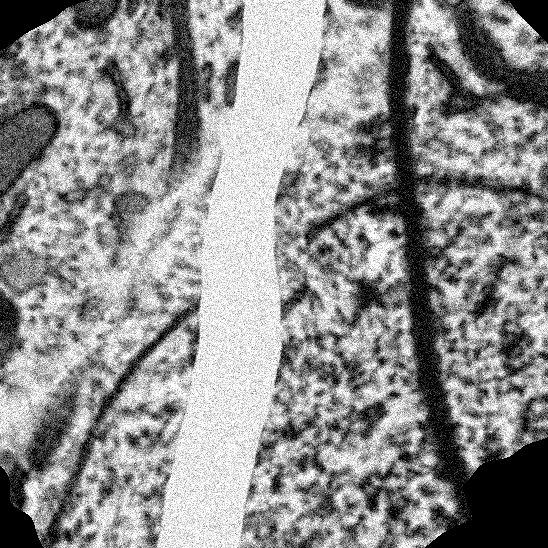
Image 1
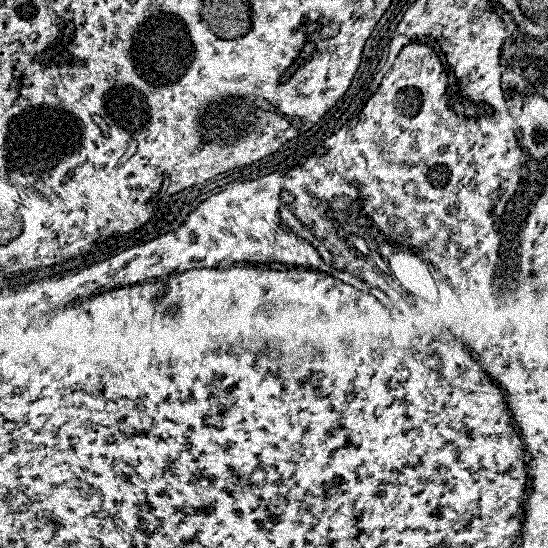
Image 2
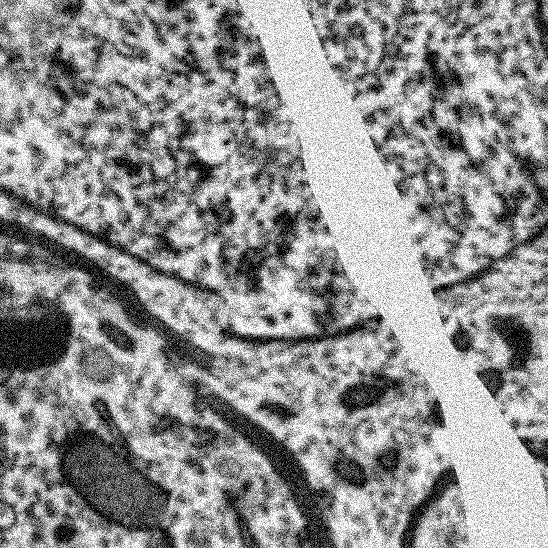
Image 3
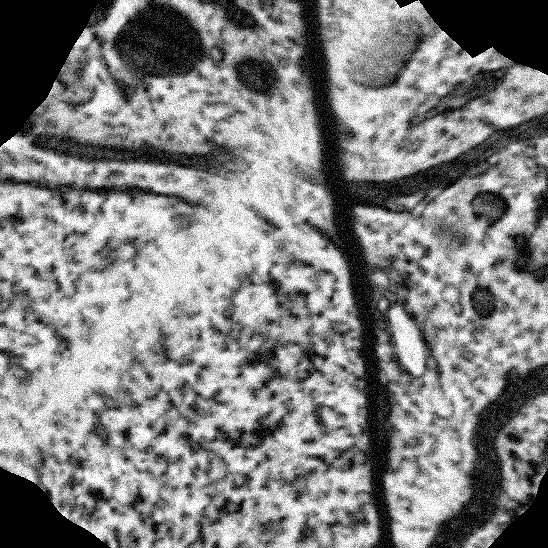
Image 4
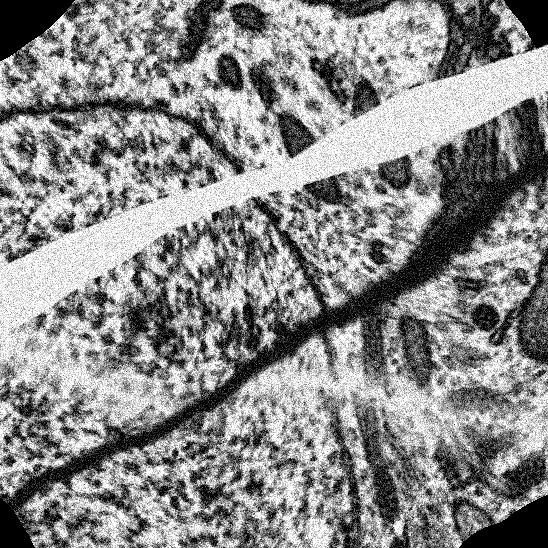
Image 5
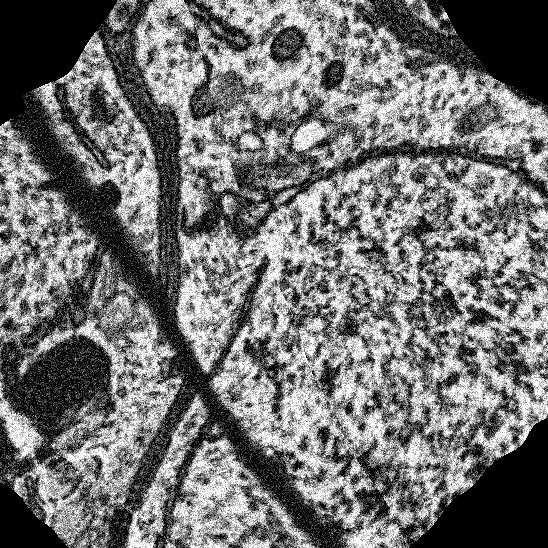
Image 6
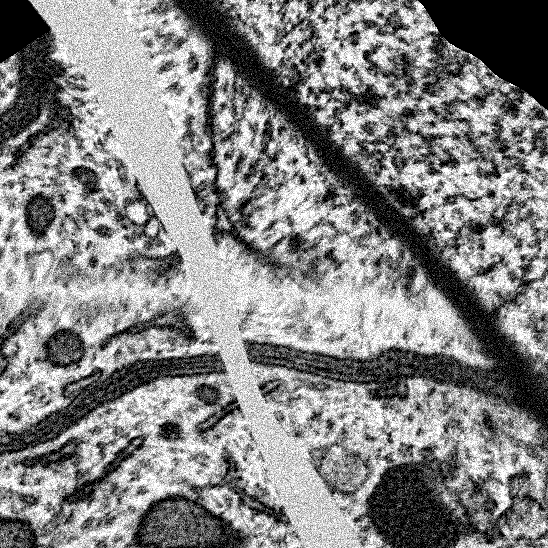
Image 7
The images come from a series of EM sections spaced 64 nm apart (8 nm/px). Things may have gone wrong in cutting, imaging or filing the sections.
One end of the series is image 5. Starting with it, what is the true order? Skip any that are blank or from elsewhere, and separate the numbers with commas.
5, 3, 1, 7, 6, 4, 2

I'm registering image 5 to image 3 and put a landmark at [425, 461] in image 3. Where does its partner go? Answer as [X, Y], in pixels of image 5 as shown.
[302, 15]

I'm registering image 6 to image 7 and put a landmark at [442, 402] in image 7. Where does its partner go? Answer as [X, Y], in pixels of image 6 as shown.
[155, 406]

